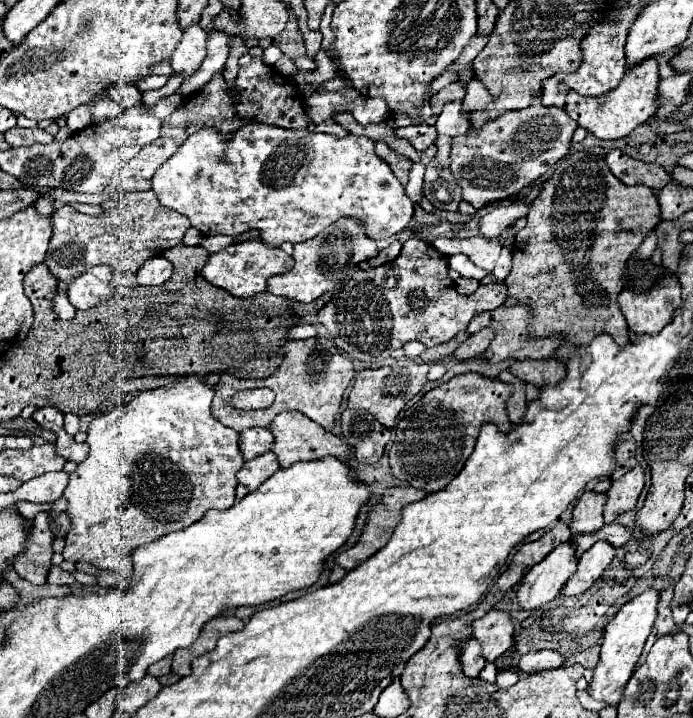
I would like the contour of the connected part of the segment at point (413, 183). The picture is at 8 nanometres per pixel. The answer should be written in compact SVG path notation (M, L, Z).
M410 175L408 183L406 183L406 195L418 203L422 197L422 175Z

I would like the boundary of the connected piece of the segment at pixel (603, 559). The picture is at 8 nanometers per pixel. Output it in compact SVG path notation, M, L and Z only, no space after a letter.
M606 541L594 543L578 561L576 573L568 579L568 583L562 587L562 595L580 595L586 589L590 589L606 569L606 565L612 561L614 549Z

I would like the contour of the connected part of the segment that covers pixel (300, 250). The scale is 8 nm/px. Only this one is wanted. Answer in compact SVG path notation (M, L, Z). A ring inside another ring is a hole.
M340 217L336 223L326 227L320 235L294 245L294 255L292 255L294 267L282 275L268 279L268 293L302 303L312 303L322 293L334 289L340 279L344 279L346 275L350 277L360 261L366 261L374 255L378 255L376 241L364 235L364 225L360 223L360 219Z

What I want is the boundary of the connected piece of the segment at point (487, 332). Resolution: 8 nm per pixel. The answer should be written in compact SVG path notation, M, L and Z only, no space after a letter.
M480 329L478 333L474 333L474 335L470 335L456 351L454 351L454 357L456 359L474 359L474 357L478 357L480 353L484 353L486 351L486 347L488 347L488 343L494 339L494 335L496 335L496 331L494 329Z

